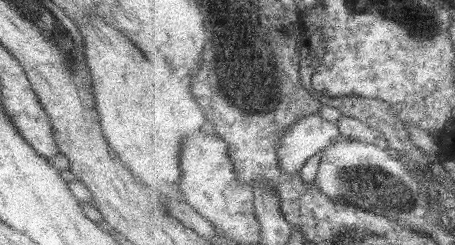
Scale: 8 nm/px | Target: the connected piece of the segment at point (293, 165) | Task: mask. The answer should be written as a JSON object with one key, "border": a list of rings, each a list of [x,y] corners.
{"border":[[[319,113],[307,115],[286,130],[278,150],[278,163],[287,174],[299,172],[310,157],[320,155],[341,136],[336,123],[324,121]]]}

